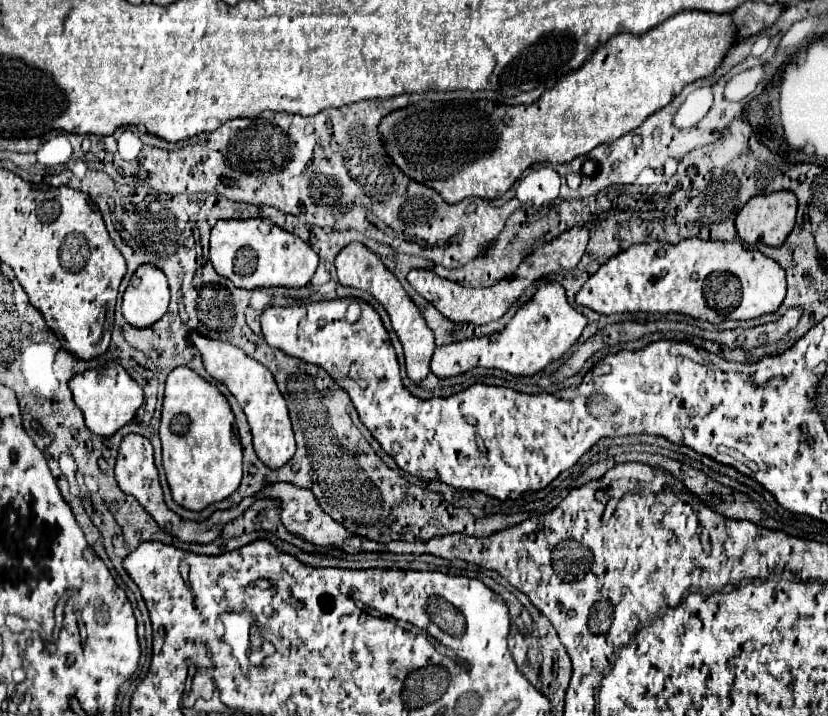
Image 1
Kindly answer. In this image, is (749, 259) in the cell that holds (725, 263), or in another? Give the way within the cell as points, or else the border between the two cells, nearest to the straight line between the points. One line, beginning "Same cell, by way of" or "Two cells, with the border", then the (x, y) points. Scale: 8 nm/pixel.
Same cell, by way of (737, 264)

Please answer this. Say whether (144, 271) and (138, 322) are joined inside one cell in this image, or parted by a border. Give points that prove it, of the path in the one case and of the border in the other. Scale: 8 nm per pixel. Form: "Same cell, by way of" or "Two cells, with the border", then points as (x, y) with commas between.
Same cell, by way of (143, 306)

